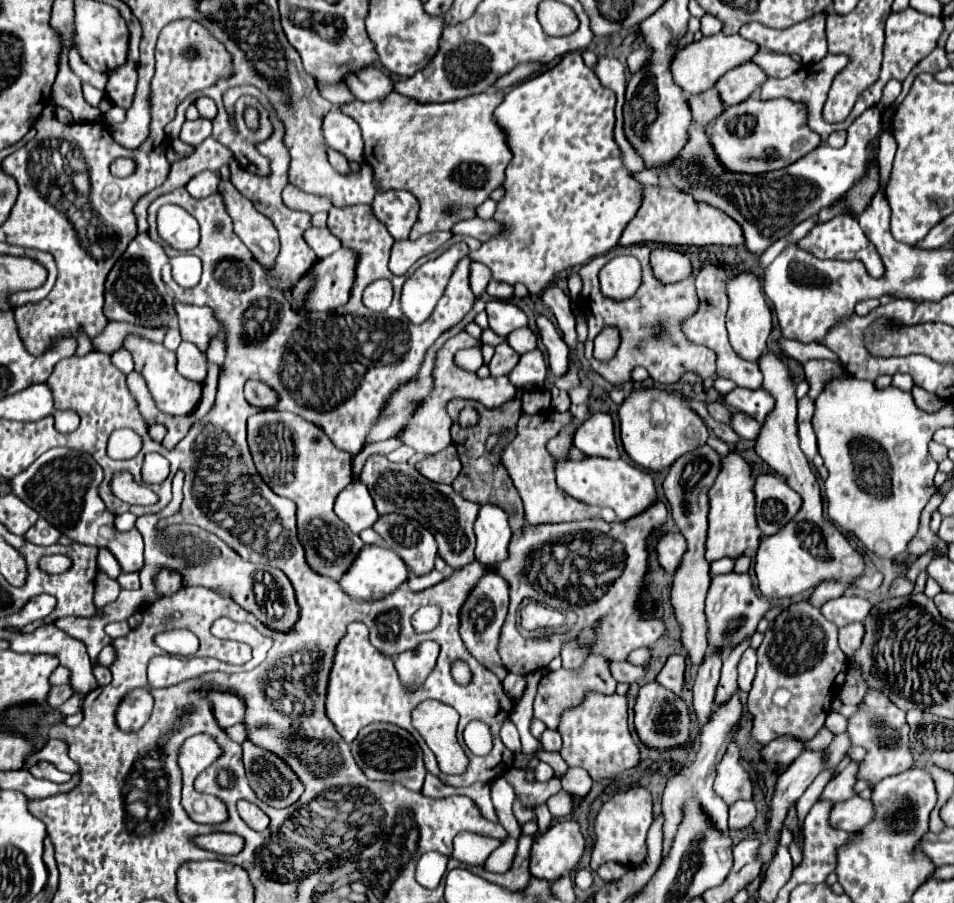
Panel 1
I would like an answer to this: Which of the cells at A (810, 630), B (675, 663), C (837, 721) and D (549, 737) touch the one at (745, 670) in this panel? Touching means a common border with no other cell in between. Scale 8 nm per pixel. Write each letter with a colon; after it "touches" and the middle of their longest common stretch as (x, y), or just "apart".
A: touches (755, 670)
B: apart
C: apart
D: apart

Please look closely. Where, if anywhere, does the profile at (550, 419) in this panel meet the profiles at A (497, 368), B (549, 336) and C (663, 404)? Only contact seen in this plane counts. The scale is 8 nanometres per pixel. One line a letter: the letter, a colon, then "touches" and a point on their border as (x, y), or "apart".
A: apart
B: apart
C: apart

